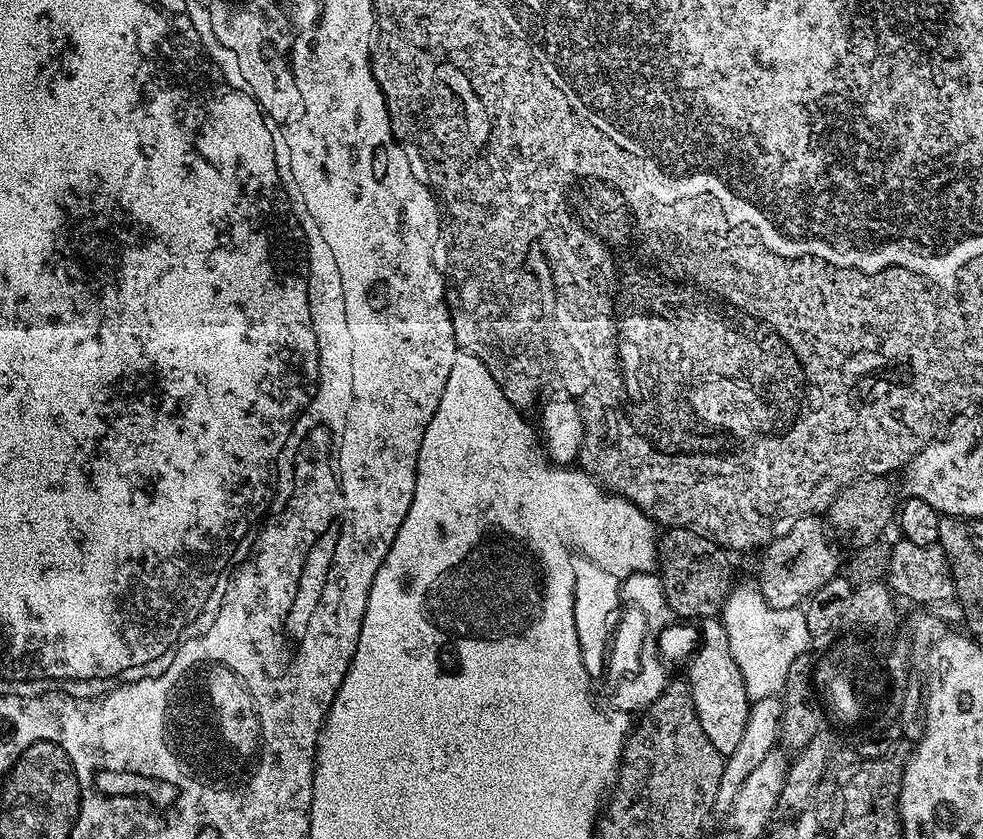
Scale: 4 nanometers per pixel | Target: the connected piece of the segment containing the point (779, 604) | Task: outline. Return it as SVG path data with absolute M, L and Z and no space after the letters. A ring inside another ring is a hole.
M800 516L792 524L792 532L780 536L760 556L760 584L758 591L764 595L766 602L775 608L794 608L803 605L820 585L837 575L836 552L828 545L828 536L824 533L825 525L819 524L816 516Z

